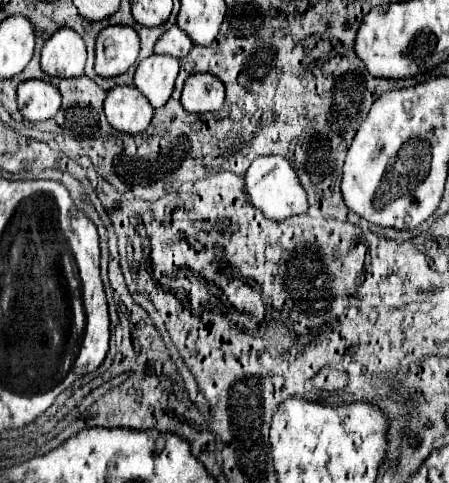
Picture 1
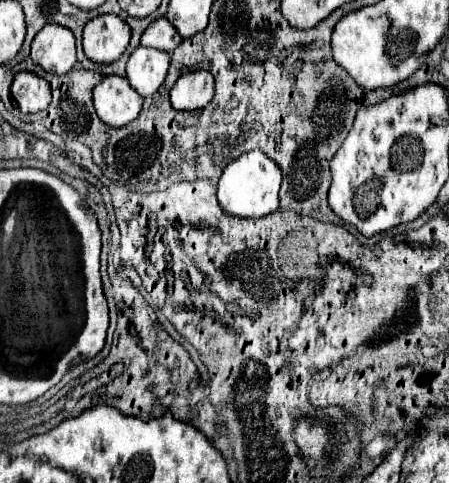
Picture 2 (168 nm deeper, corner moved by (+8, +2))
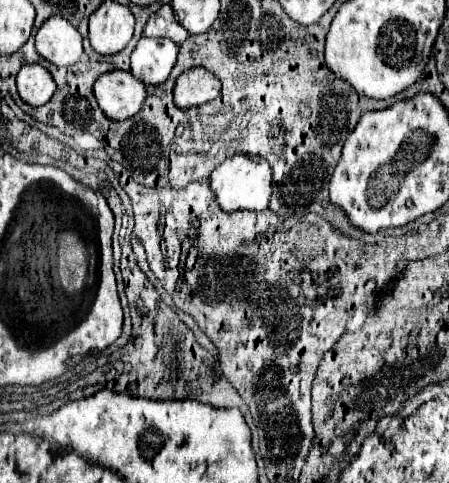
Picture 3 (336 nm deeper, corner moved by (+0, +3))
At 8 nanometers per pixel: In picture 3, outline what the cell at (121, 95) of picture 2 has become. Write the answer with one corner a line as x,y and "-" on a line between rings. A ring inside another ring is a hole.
112,70
94,82
98,106
110,120
128,120
140,112
146,100
146,86
130,72

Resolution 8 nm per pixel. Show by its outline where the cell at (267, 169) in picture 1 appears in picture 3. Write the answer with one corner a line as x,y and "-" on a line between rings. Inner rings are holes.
236,154
226,158
214,172
210,186
226,212
236,210
252,210
260,212
266,210
272,196
272,168
262,156
250,156
250,154

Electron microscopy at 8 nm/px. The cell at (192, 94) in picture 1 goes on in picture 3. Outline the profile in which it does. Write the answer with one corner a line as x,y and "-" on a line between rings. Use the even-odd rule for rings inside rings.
192,68
178,76
174,86
174,104
180,108
192,108
216,100
220,96
220,80
204,70

